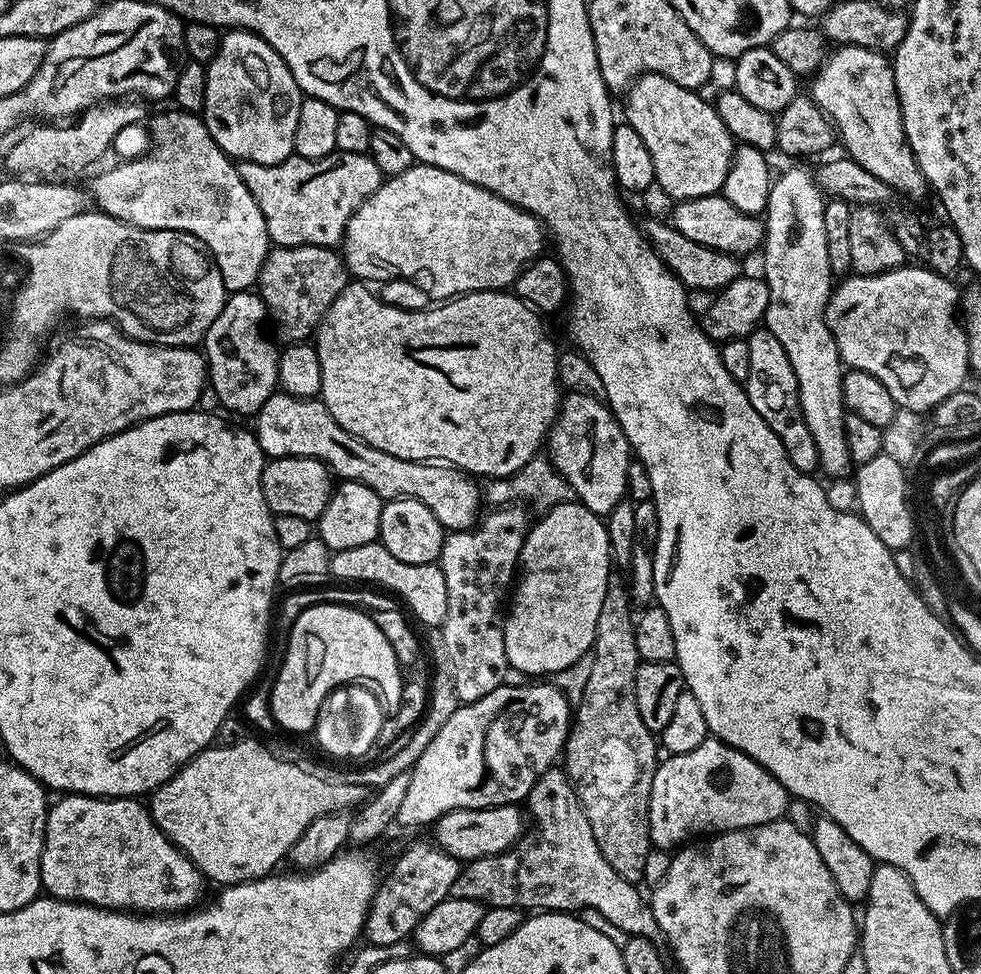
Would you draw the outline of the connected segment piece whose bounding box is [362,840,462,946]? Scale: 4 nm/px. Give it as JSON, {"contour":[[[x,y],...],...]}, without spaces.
{"contour":[[[420,840],[412,844],[392,864],[388,877],[379,881],[368,917],[364,923],[363,939],[374,946],[403,944],[415,933],[416,927],[438,906],[438,902],[452,895],[462,864],[449,852],[443,852],[435,842]]]}

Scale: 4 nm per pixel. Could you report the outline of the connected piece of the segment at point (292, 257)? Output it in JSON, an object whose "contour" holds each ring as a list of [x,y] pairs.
{"contour":[[[273,247],[264,260],[258,281],[258,291],[264,300],[271,331],[277,337],[280,335],[284,342],[307,341],[322,322],[326,310],[330,310],[334,298],[338,298],[349,282],[350,273],[343,259],[331,248]]]}

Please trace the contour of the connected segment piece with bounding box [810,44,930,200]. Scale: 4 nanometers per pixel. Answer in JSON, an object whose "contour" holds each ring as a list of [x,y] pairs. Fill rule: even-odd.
{"contour":[[[845,44],[832,51],[827,53],[819,70],[811,77],[810,95],[816,105],[832,121],[835,131],[838,133],[839,143],[840,140],[844,143],[845,150],[843,151],[846,156],[858,166],[864,167],[875,178],[891,186],[897,194],[909,196],[912,200],[920,200],[924,195],[929,195],[928,182],[922,174],[906,138],[902,110],[894,86],[894,70],[891,59],[875,48],[863,48],[853,44]]]}

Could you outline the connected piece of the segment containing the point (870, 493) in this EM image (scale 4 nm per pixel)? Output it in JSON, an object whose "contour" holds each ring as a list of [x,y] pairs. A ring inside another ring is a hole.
{"contour":[[[886,455],[870,458],[870,462],[855,469],[856,500],[860,503],[859,515],[882,538],[887,548],[897,550],[912,544],[912,535],[917,535],[918,524],[913,518],[912,508],[908,505],[908,473],[906,468]]]}

